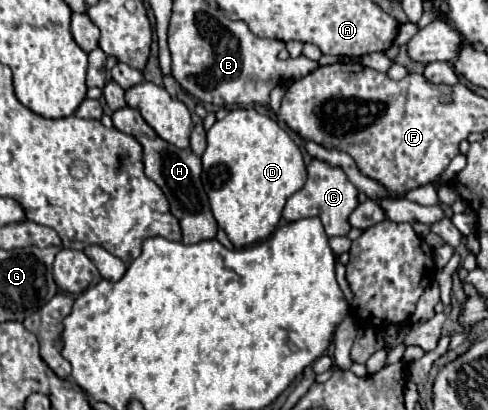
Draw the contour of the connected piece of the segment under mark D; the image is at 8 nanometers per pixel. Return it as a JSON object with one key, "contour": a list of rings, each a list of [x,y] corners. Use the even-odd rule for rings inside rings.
{"contour":[[[234,108],[226,114],[226,118],[216,120],[208,130],[208,146],[202,154],[202,184],[210,198],[212,214],[218,226],[228,234],[230,242],[236,248],[260,242],[272,234],[276,224],[280,222],[282,208],[286,200],[298,192],[306,182],[306,164],[302,160],[300,148],[288,136],[284,128],[278,126],[276,120],[256,112],[254,108]]]}

